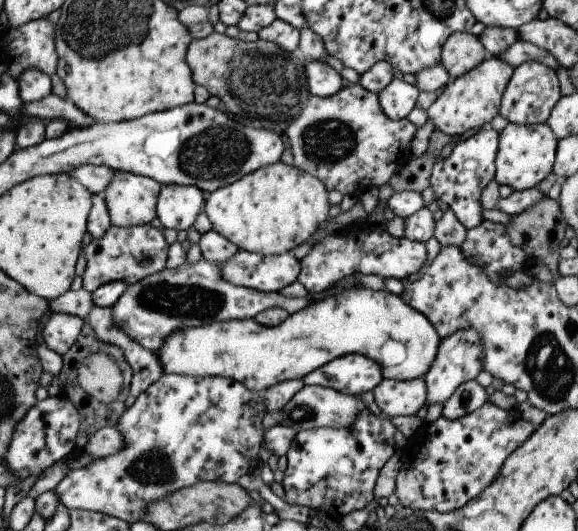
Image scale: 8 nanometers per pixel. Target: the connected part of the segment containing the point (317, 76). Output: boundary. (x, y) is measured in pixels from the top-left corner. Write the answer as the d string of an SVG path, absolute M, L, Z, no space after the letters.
M304 61L306 84L310 94L315 97L335 95L344 86L344 79L339 72L322 61Z

